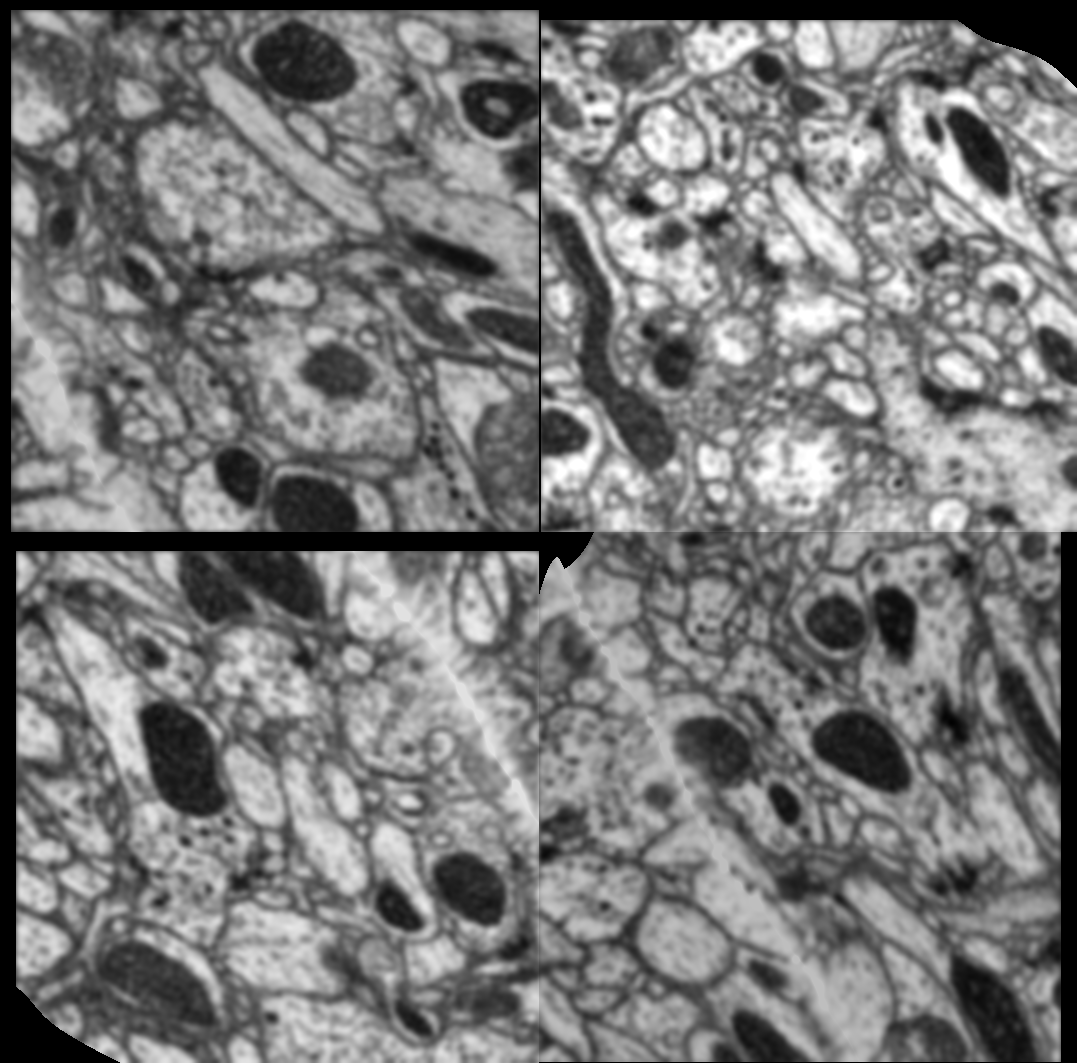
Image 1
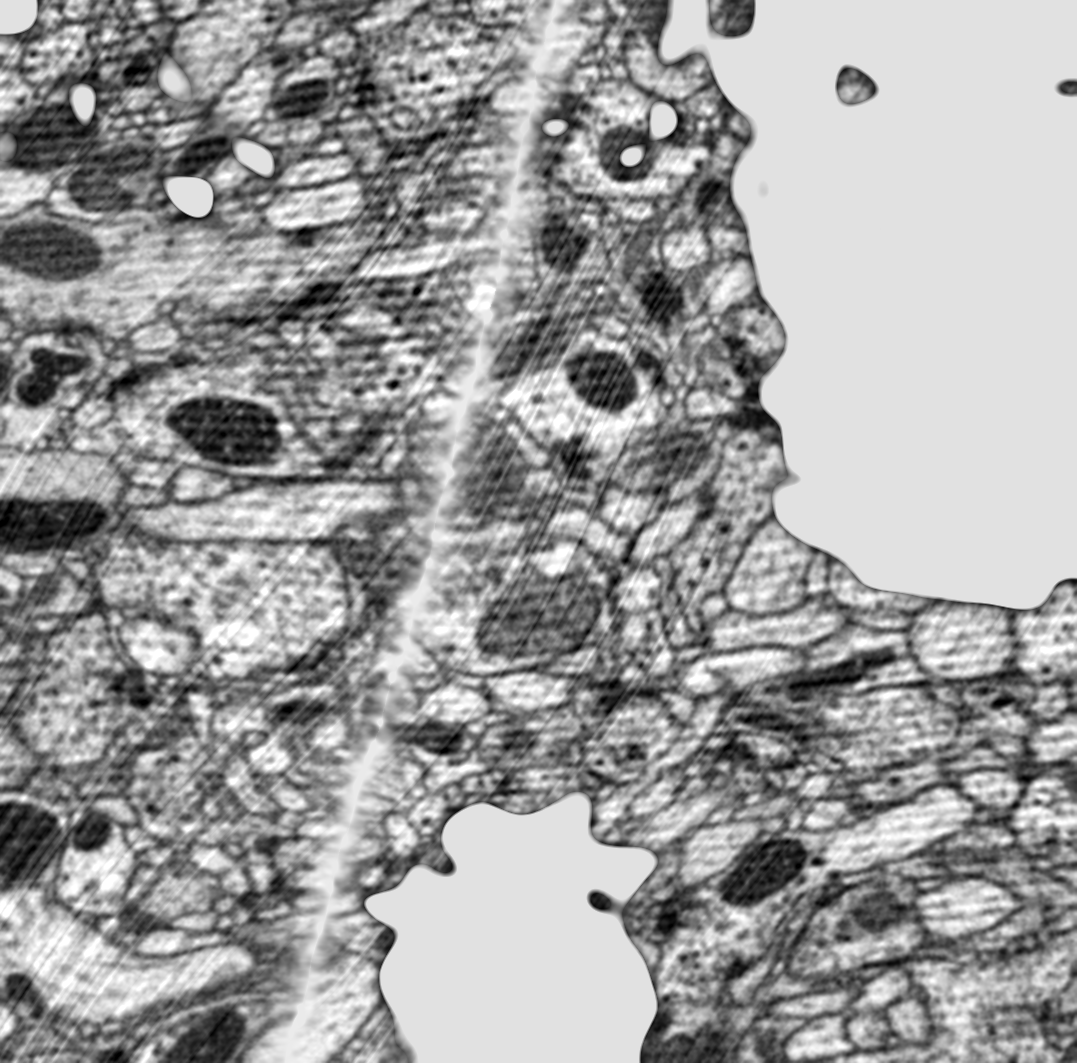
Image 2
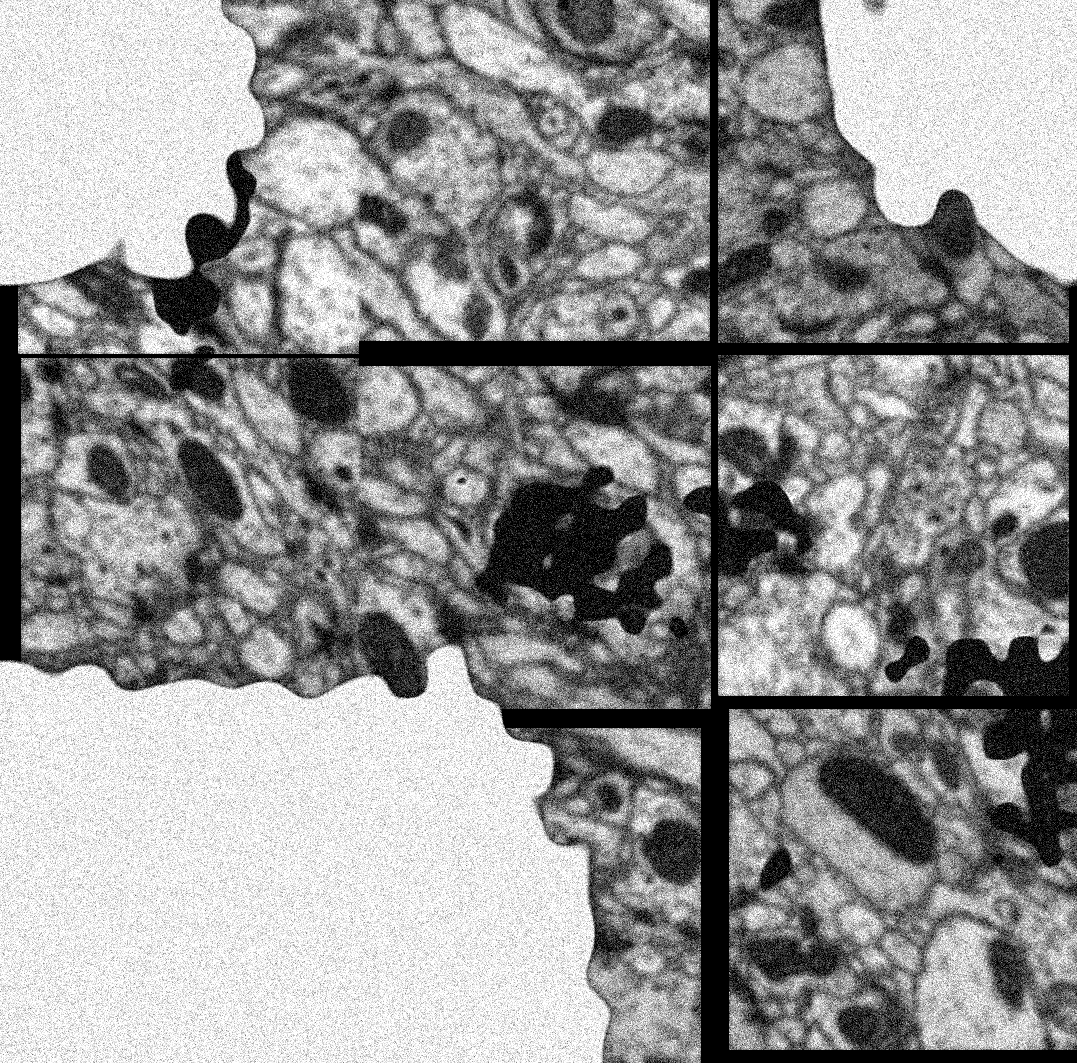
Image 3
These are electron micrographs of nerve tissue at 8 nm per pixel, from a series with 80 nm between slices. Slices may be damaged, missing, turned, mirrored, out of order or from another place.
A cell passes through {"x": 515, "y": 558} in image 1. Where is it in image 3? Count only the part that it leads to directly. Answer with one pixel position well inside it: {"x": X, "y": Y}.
{"x": 364, "y": 528}

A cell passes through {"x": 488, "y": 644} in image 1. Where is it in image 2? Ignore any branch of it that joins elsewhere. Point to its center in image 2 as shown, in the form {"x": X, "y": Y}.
{"x": 639, "y": 592}

